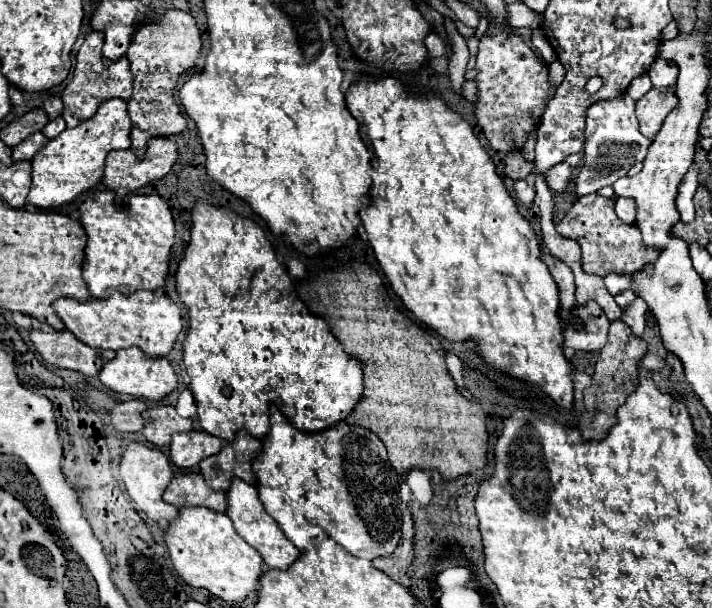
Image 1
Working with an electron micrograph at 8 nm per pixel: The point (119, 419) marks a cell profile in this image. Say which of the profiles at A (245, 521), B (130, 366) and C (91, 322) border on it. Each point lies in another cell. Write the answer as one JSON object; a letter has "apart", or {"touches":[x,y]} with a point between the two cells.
{"A":"apart","B":{"touches":[140,399]},"C":"apart"}

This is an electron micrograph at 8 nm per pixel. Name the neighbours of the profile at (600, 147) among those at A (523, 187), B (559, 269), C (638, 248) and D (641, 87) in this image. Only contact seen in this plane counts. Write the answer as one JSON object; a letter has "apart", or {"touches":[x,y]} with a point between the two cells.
{"A":"apart","B":"apart","C":{"touches":[587,194]},"D":{"touches":[630,96]}}

